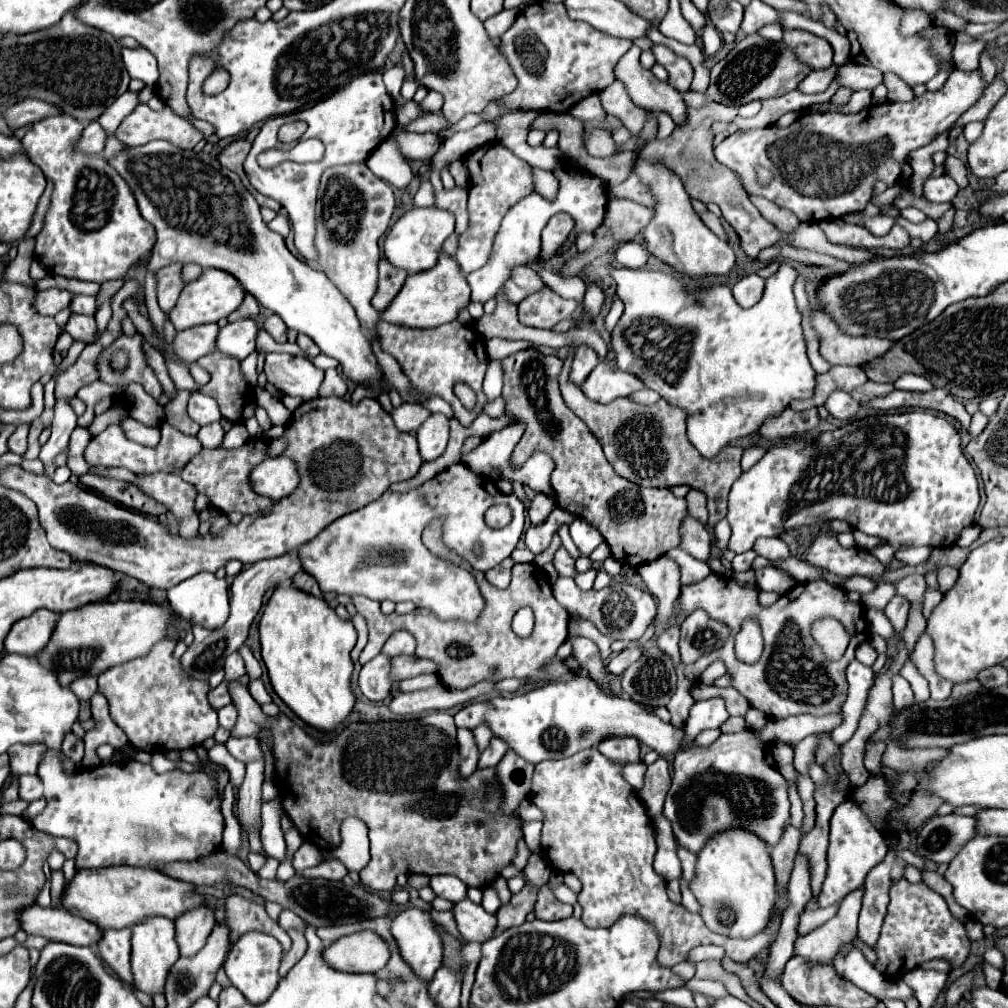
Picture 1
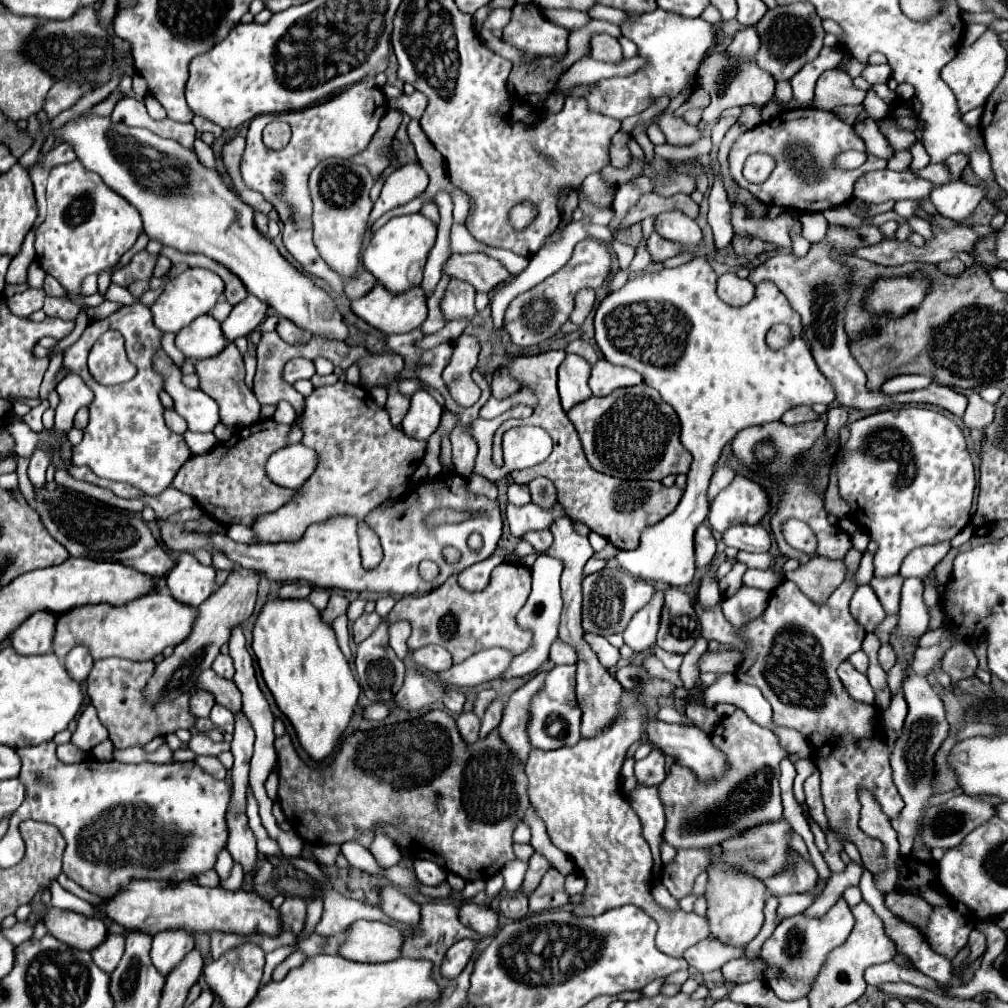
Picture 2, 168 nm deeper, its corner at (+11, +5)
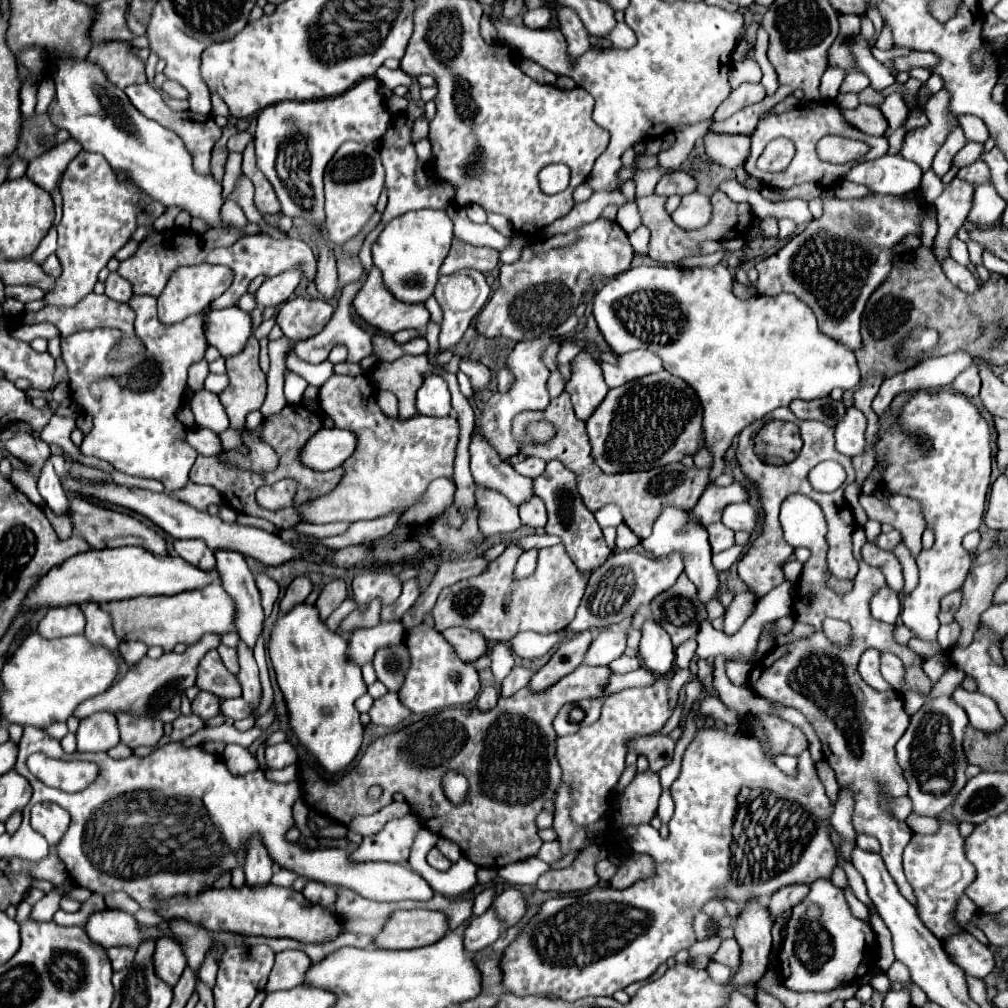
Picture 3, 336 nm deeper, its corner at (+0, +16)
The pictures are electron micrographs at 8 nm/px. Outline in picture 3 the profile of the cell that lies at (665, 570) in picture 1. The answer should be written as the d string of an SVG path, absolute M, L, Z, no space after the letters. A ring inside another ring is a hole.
M651 618L643 624L641 630L641 646L639 646L639 656L643 658L643 664L647 670L653 674L665 676L667 672L673 670L673 660L675 660L675 648L671 644L671 638L659 624L651 624Z

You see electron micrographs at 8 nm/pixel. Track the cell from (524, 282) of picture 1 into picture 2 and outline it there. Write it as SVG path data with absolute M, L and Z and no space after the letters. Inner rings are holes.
M452 253L446 263L446 271L450 277L472 283L478 293L490 293L494 287L512 277L498 259L484 253Z

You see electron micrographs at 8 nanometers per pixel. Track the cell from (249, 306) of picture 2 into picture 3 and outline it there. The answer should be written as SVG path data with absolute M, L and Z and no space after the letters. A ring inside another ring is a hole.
M291 268L291 270L285 270L281 274L273 276L273 278L267 278L263 282L263 286L255 294L259 306L267 308L267 306L279 306L279 304L287 302L289 296L299 286L301 278L303 278L303 270L301 268Z

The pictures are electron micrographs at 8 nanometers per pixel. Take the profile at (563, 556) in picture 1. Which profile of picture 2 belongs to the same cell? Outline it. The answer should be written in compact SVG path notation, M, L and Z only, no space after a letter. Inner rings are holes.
M534 531L524 535L524 539L536 549L536 551L548 551L548 547L552 545L552 533L550 531Z

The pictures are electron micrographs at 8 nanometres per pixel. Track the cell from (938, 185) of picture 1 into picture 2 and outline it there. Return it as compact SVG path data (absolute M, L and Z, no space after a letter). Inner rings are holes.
M870 171L862 175L856 183L854 197L870 203L882 203L888 199L924 199L930 197L934 185L928 179L916 177L910 171Z

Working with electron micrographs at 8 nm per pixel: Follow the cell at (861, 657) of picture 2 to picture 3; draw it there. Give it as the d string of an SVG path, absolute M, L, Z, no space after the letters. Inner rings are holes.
M883 652L883 668L881 668L883 678L891 684L893 690L901 692L901 688L905 686L905 666L903 662L889 652Z

